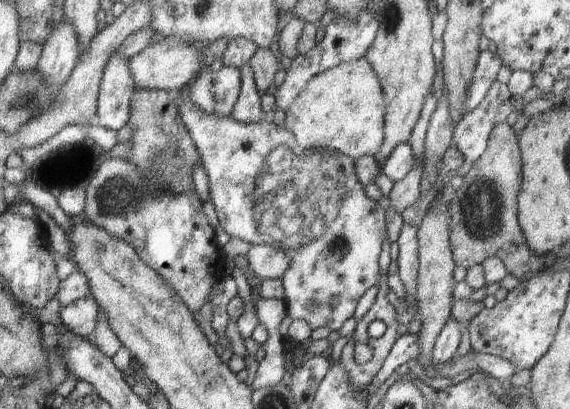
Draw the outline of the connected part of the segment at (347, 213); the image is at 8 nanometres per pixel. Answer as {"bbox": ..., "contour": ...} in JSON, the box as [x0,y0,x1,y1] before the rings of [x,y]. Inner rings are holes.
{"bbox":[180,89,402,391],"contour":[[[184,89],[184,93],[180,95],[180,117],[190,132],[193,144],[202,159],[202,167],[208,175],[208,198],[214,204],[219,225],[229,236],[240,237],[250,244],[256,243],[257,233],[260,233],[262,237],[266,237],[266,245],[281,249],[290,259],[290,267],[286,269],[281,279],[290,319],[306,321],[311,330],[328,327],[330,331],[338,331],[344,321],[353,316],[362,295],[370,287],[378,285],[375,302],[358,322],[354,337],[349,337],[340,358],[350,377],[350,385],[354,385],[354,389],[358,391],[365,391],[402,333],[398,331],[401,323],[396,319],[397,310],[386,298],[389,291],[387,275],[380,273],[380,261],[378,261],[382,245],[387,239],[385,210],[378,201],[364,193],[356,175],[355,160],[343,153],[335,152],[334,149],[295,147],[292,133],[273,121],[242,123],[232,116],[208,115],[201,107],[192,103],[188,89]],[[376,319],[386,324],[386,331],[382,337],[373,339],[366,329]],[[357,342],[366,343],[373,351],[372,358],[366,363],[356,363],[354,359],[354,347]]]}

